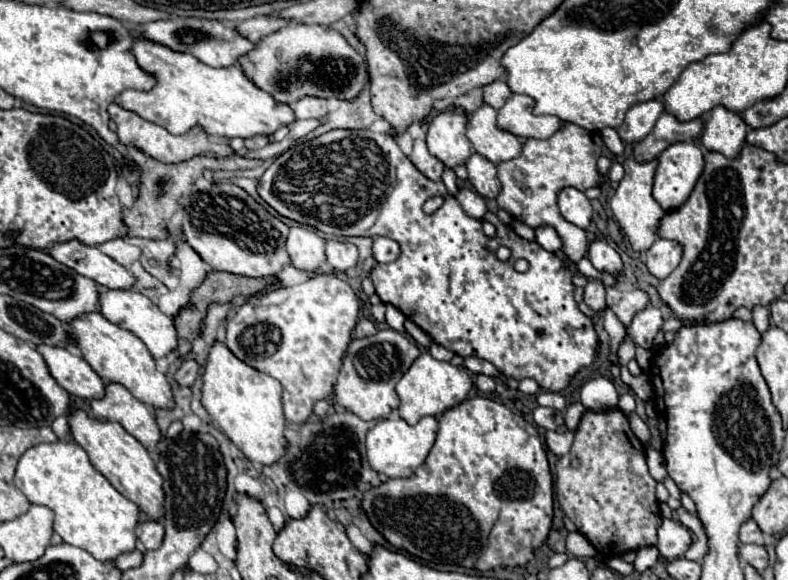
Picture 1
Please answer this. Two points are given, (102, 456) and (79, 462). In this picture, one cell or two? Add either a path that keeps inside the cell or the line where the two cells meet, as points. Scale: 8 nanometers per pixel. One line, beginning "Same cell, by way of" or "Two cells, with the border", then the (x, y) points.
Two cells, with the border (71, 439), (88, 453), (92, 466), (98, 472), (101, 472), (122, 496), (132, 500), (134, 504), (140, 507), (142, 514)

